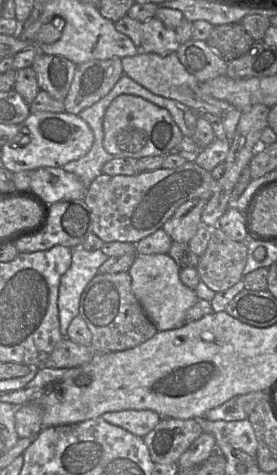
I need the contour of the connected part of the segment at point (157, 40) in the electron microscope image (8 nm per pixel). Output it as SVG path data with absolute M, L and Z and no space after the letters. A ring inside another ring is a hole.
M156 18L147 20L141 24L142 38L140 51L167 56L178 50L178 42L175 30L169 29Z

